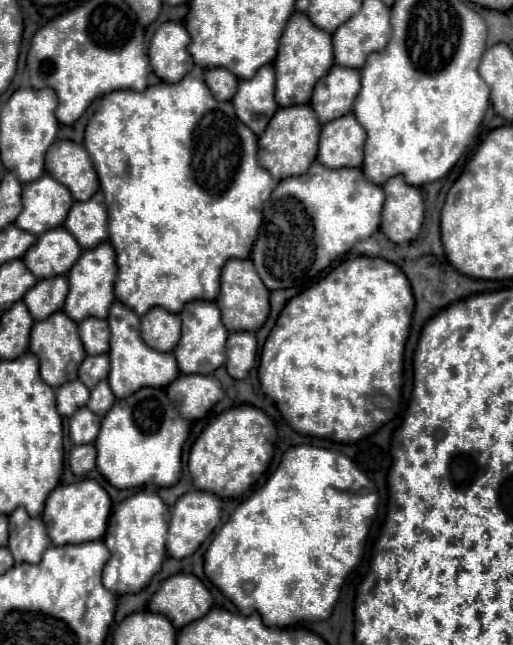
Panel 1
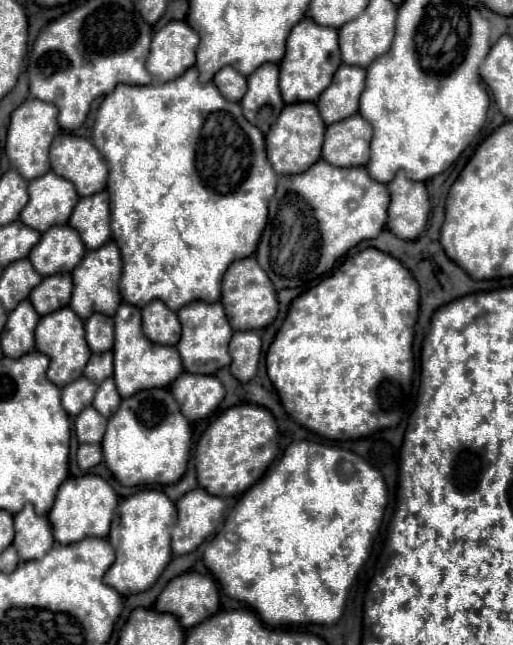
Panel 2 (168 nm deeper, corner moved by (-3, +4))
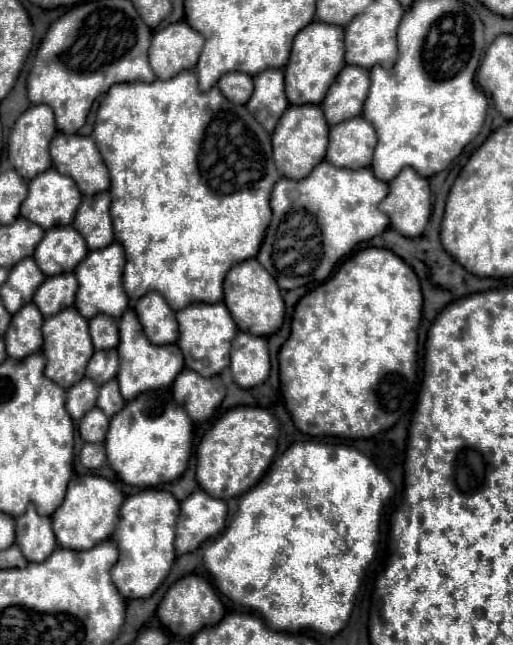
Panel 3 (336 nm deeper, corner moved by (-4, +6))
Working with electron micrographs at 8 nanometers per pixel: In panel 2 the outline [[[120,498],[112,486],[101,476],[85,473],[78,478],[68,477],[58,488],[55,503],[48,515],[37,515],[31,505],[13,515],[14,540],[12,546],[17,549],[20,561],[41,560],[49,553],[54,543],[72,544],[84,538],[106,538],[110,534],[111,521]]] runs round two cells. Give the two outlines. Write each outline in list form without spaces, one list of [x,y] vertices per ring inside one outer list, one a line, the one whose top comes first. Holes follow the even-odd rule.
[[[85,473],[78,478],[68,477],[58,488],[55,503],[48,512],[49,523],[56,543],[72,544],[84,538],[106,538],[120,498],[112,486],[101,476]]]
[[[27,503],[13,519],[12,546],[17,549],[20,561],[43,559],[56,543],[48,515],[37,515],[33,505]]]

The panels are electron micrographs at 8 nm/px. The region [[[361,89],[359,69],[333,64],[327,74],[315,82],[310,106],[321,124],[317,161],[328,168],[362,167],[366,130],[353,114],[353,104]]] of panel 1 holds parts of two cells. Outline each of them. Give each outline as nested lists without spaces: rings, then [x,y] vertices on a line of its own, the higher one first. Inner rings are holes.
[[[333,64],[327,74],[315,82],[310,106],[321,125],[353,112],[353,104],[361,89],[359,69]]]
[[[353,112],[321,125],[317,161],[328,168],[362,167],[366,130]]]

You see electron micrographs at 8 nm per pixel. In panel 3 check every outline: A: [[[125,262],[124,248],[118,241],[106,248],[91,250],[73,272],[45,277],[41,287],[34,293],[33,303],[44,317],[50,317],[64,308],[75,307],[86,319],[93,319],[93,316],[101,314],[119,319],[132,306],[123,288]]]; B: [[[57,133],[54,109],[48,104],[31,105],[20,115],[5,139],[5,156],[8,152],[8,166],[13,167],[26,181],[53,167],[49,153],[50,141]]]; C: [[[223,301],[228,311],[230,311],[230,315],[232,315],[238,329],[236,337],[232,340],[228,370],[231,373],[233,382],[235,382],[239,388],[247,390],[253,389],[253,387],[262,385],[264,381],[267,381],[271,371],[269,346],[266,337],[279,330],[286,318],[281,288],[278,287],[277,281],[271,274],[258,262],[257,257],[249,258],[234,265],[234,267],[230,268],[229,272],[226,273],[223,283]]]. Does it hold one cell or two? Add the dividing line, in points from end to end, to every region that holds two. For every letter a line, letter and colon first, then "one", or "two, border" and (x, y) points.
A: two, border (73, 272), (77, 282), (73, 306)
B: one
C: two, border (238, 330), (252, 333), (265, 337)

